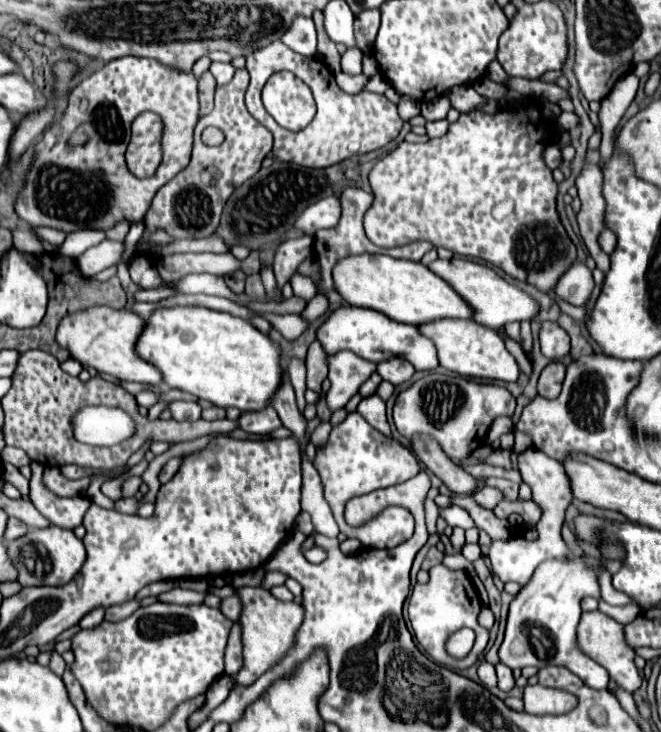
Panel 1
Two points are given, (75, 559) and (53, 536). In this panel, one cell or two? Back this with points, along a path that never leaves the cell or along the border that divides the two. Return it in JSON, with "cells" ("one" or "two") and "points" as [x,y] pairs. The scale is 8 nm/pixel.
{"cells":"one","points":[[68,548]]}

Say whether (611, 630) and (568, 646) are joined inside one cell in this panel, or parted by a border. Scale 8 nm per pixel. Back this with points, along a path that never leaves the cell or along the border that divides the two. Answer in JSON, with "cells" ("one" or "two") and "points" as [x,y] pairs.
{"cells":"two","points":[[583,612],[577,628],[577,640],[579,640],[580,649],[591,659],[602,665],[602,667],[605,667],[609,673],[609,678]]}

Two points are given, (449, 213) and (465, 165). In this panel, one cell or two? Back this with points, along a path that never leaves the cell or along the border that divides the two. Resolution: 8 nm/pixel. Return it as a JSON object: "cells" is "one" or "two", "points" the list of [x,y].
{"cells":"one","points":[[459,199],[457,169]]}

